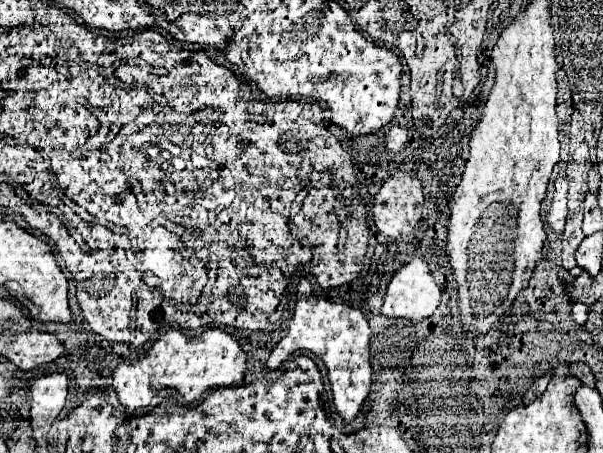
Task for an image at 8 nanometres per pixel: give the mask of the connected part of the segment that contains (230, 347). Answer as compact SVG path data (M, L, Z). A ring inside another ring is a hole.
M214 327L204 331L200 337L188 337L182 329L168 329L152 343L146 355L130 361L130 365L116 365L112 387L116 389L120 403L126 409L136 411L148 407L152 395L160 387L174 387L184 395L186 403L194 403L210 387L232 387L240 383L244 369L246 353L230 333Z

